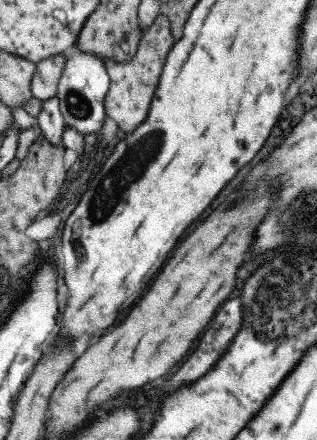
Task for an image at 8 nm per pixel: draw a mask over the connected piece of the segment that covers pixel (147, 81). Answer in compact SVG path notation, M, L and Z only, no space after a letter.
M157 15L149 28L141 30L140 39L132 59L128 61L104 60L109 84L103 97L104 113L112 118L119 130L130 133L146 117L151 99L167 53L173 46L173 36L165 15Z

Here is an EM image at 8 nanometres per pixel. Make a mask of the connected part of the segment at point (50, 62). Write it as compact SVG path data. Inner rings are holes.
M53 55L35 63L29 90L33 98L44 101L56 96L56 86L61 76L66 57Z

